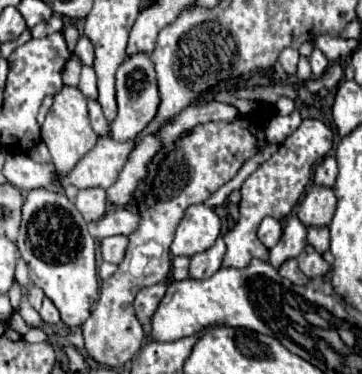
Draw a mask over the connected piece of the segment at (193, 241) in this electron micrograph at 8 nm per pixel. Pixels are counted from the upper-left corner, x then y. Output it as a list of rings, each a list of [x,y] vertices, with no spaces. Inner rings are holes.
[[[192,205],[186,209],[184,217],[176,227],[172,241],[173,256],[192,257],[212,247],[220,235],[220,217],[208,205]]]

